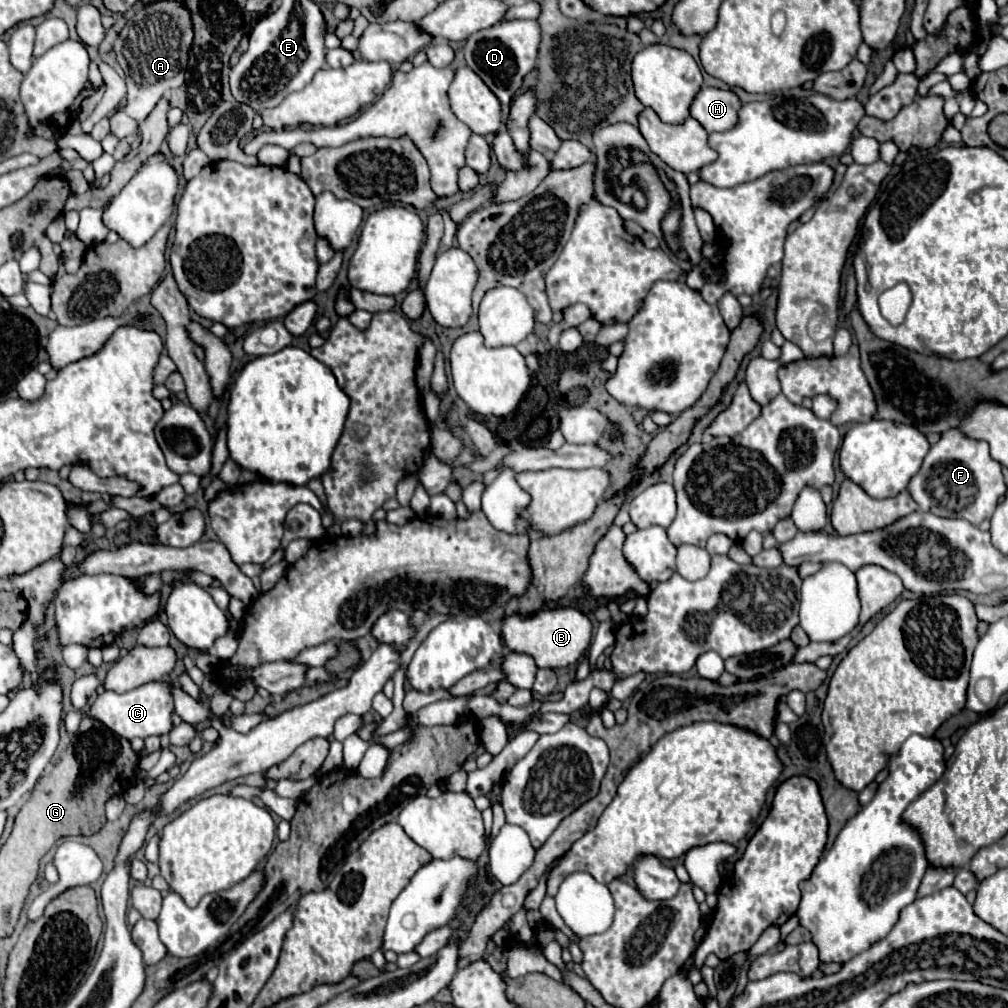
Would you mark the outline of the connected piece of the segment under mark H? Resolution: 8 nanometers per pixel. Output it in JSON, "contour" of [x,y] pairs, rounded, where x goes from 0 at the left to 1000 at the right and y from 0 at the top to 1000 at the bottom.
{"contour":[[[695,86],[689,102],[686,104],[686,116],[691,118],[703,132],[723,130],[733,122],[735,98],[725,88]]]}

